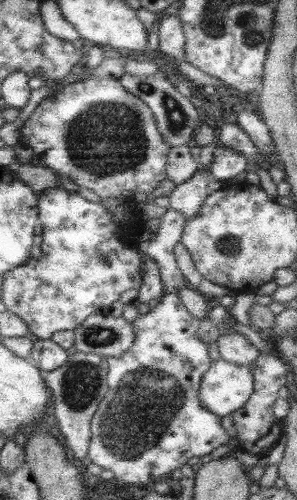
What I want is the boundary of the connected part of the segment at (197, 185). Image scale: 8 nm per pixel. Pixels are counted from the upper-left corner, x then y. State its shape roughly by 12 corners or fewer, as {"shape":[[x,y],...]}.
{"shape":[[210,165],[178,185],[170,209],[196,216],[209,194]]}

